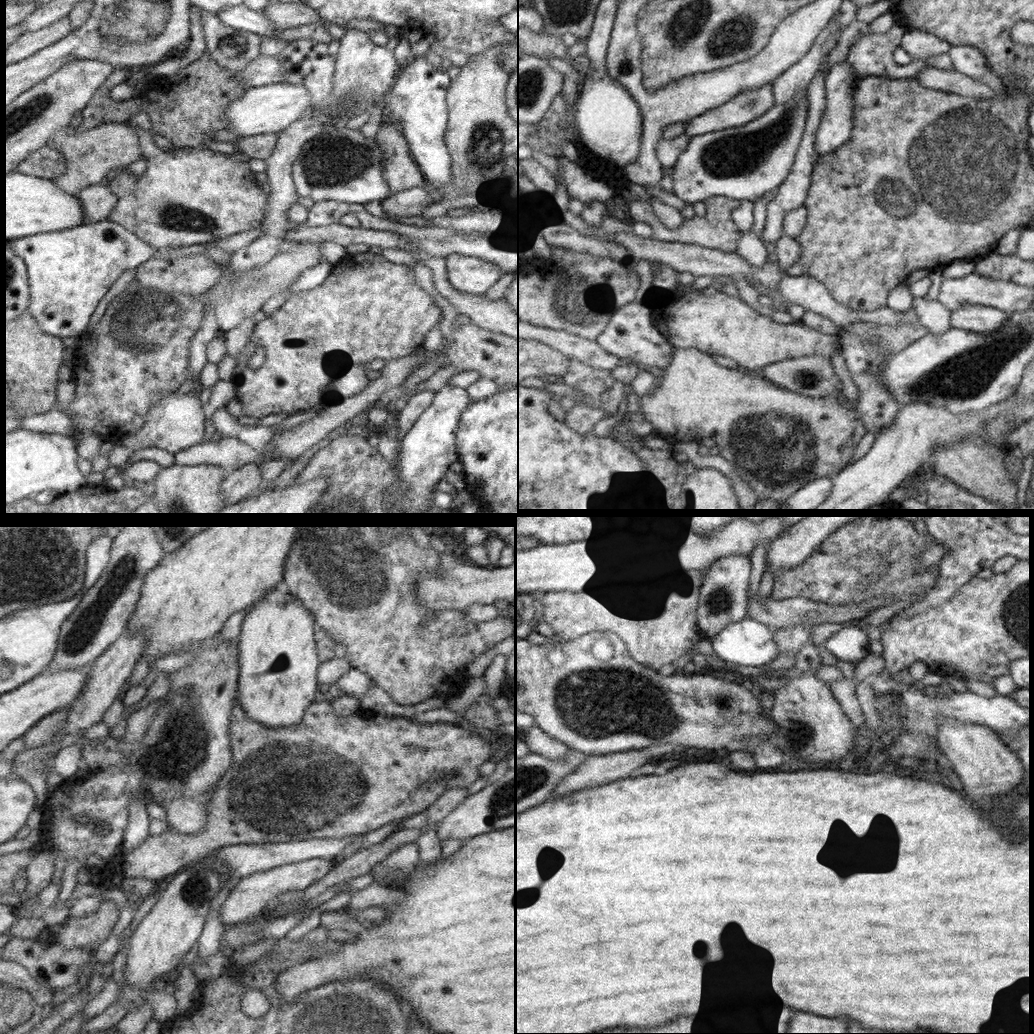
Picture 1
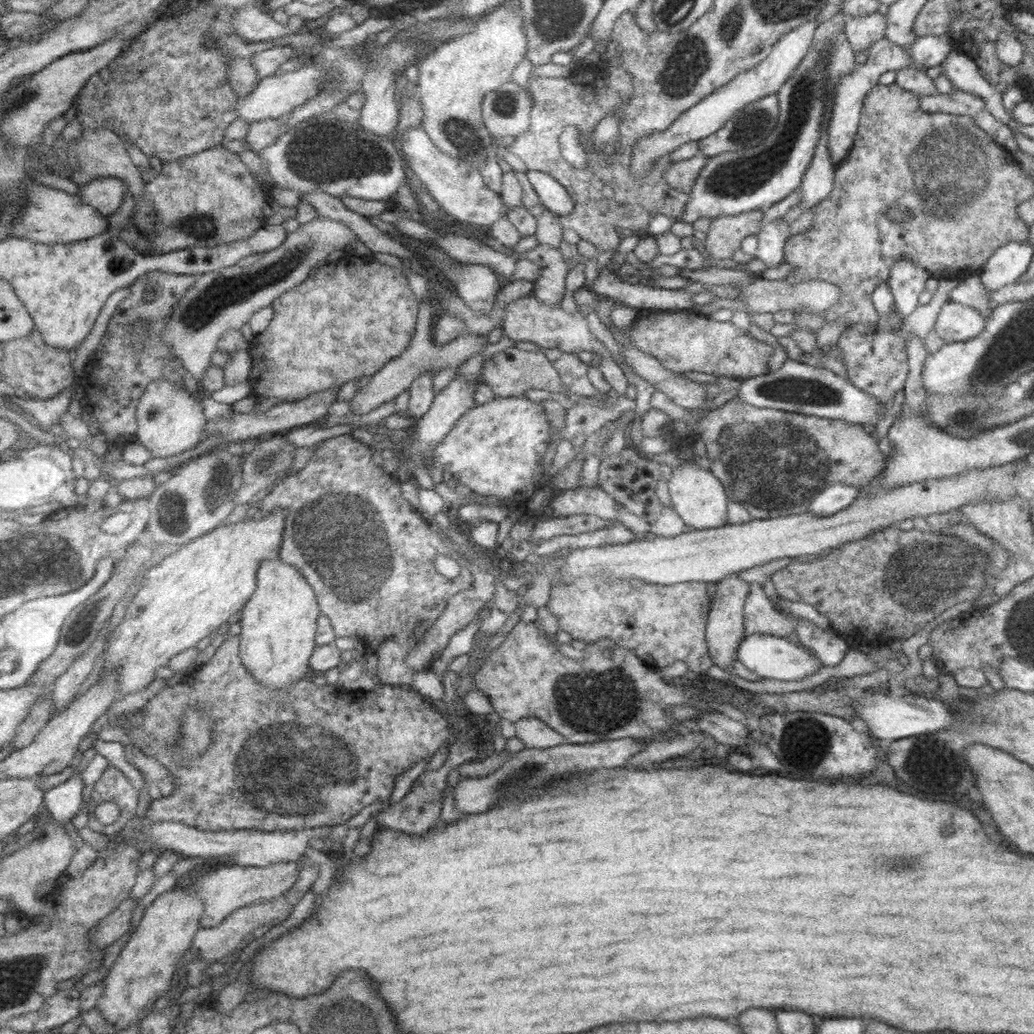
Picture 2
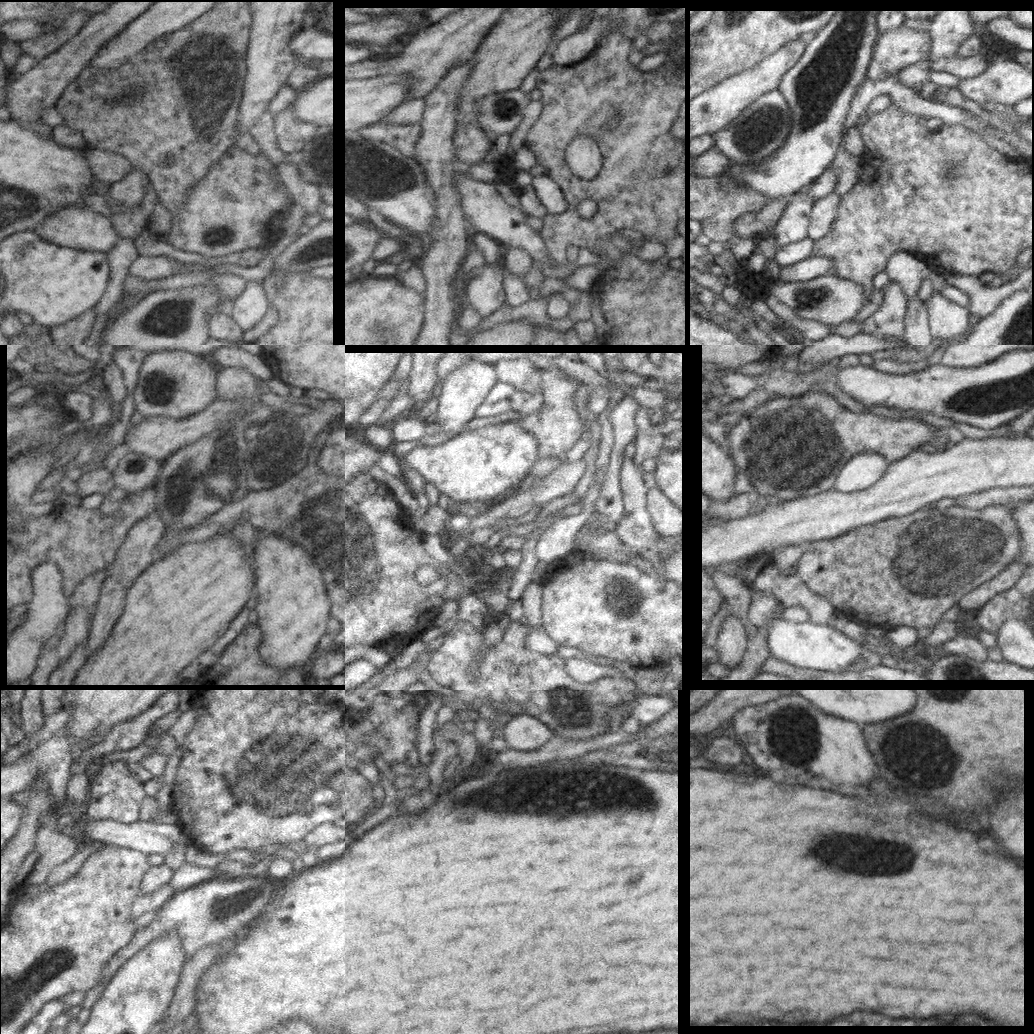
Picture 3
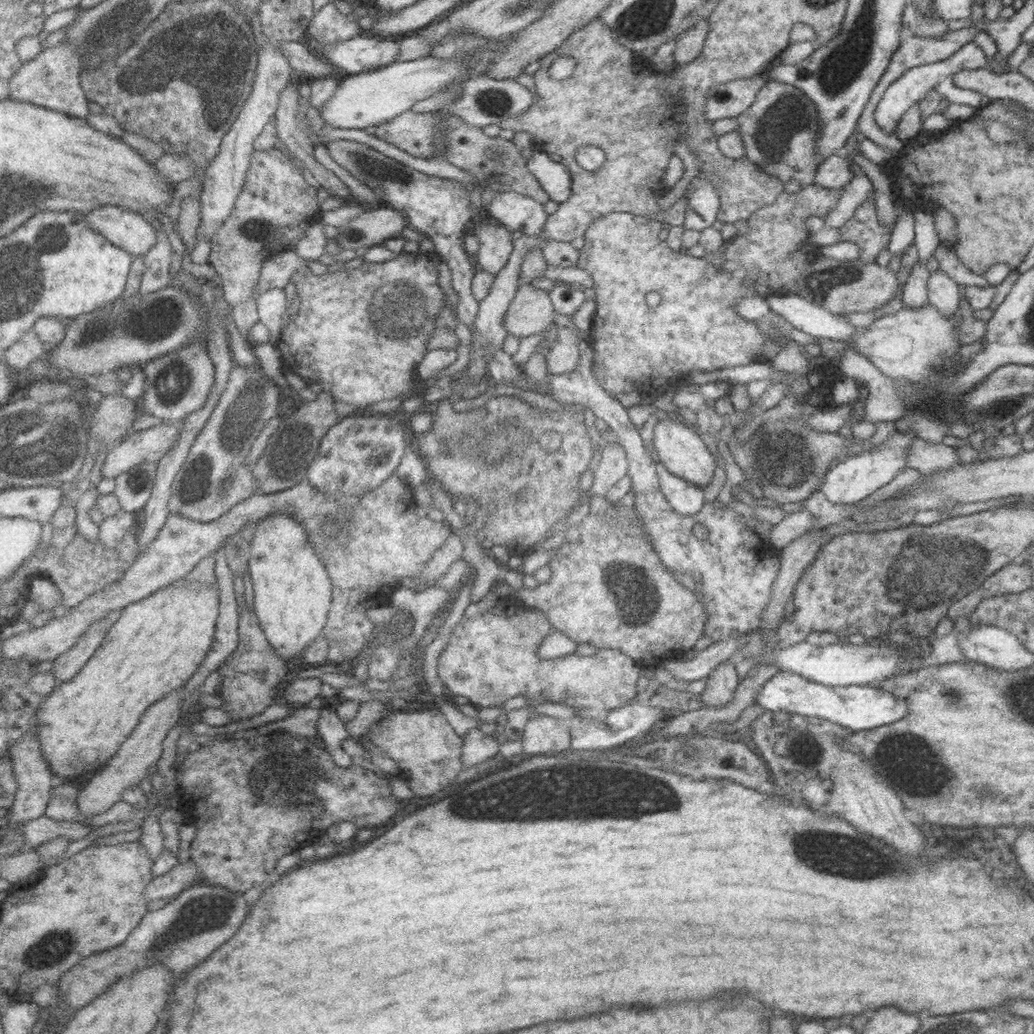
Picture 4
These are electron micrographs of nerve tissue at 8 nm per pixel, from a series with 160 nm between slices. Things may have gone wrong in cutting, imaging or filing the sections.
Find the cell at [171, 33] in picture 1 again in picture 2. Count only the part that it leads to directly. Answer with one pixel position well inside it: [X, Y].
[129, 3]

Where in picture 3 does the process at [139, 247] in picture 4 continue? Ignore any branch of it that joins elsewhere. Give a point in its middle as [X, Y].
[76, 227]

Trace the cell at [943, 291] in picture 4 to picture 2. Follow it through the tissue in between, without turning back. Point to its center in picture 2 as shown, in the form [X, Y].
[956, 323]

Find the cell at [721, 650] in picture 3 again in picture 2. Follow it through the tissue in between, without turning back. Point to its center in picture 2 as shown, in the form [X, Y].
[725, 622]

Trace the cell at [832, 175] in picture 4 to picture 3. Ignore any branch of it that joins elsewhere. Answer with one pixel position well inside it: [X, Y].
[792, 228]

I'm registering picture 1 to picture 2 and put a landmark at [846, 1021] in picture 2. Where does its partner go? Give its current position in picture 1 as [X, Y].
[835, 1023]

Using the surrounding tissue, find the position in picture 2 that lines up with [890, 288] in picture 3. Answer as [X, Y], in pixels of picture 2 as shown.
[887, 283]

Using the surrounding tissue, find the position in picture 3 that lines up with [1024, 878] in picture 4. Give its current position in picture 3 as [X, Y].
[1018, 873]

